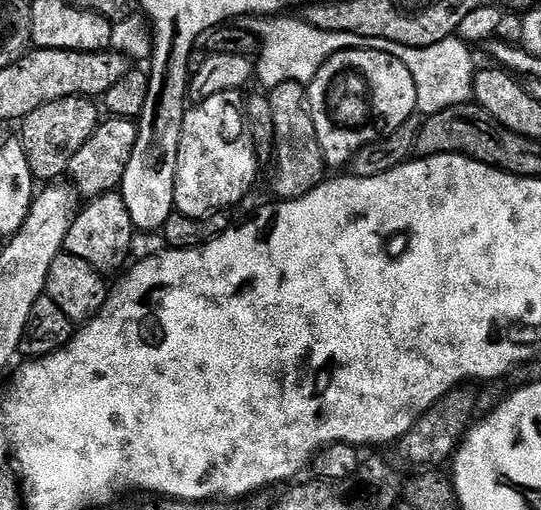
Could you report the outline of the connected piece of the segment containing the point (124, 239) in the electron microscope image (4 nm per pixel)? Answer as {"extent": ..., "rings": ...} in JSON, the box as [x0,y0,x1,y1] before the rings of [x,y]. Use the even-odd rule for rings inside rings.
{"extent":[65,193,136,273],"rings":[[[118,193],[100,195],[91,198],[87,203],[90,204],[86,208],[83,206],[71,221],[65,254],[80,257],[80,261],[88,261],[88,265],[103,273],[118,270],[121,272],[127,266],[126,259],[131,258],[133,237],[136,232],[134,218],[130,215],[128,205],[124,205],[122,196]]]}

